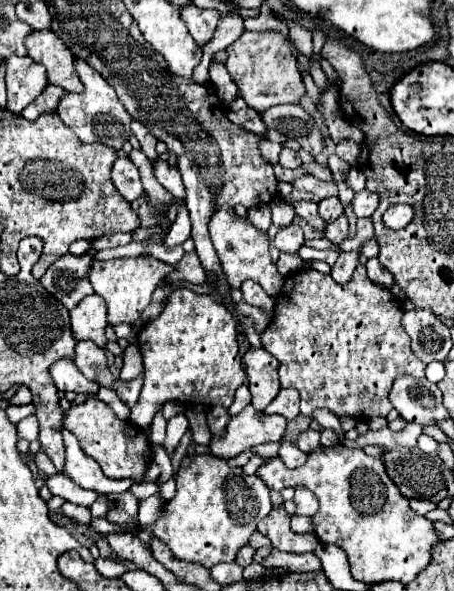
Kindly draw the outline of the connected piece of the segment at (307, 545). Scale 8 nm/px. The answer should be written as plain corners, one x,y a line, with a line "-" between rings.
275,507
271,509
271,515
259,523
259,531
271,541
271,545
279,551
287,553
307,553
313,551
319,545
319,539
313,533
295,533
289,527
289,515
285,507

